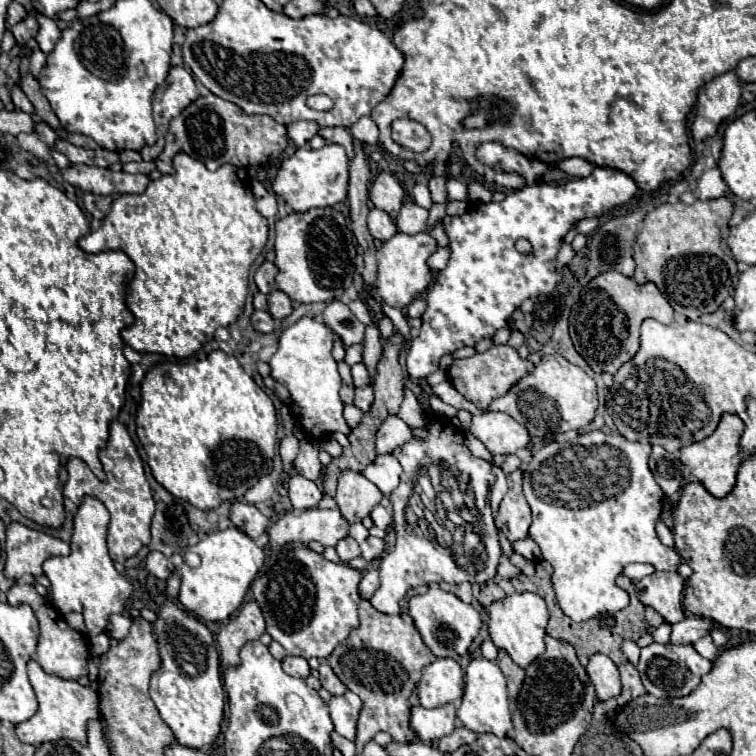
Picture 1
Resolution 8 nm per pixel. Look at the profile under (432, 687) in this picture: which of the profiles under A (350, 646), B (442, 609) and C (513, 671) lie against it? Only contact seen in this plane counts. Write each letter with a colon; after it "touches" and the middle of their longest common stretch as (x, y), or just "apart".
A: touches (423, 669)
B: touches (446, 656)
C: apart

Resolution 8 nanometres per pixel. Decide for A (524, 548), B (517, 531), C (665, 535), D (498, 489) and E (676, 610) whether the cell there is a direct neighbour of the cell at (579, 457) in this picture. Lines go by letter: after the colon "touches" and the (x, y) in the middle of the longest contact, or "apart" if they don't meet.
A: touches (538, 545)
B: touches (526, 503)
C: touches (659, 538)
D: apart
E: touches (666, 570)

